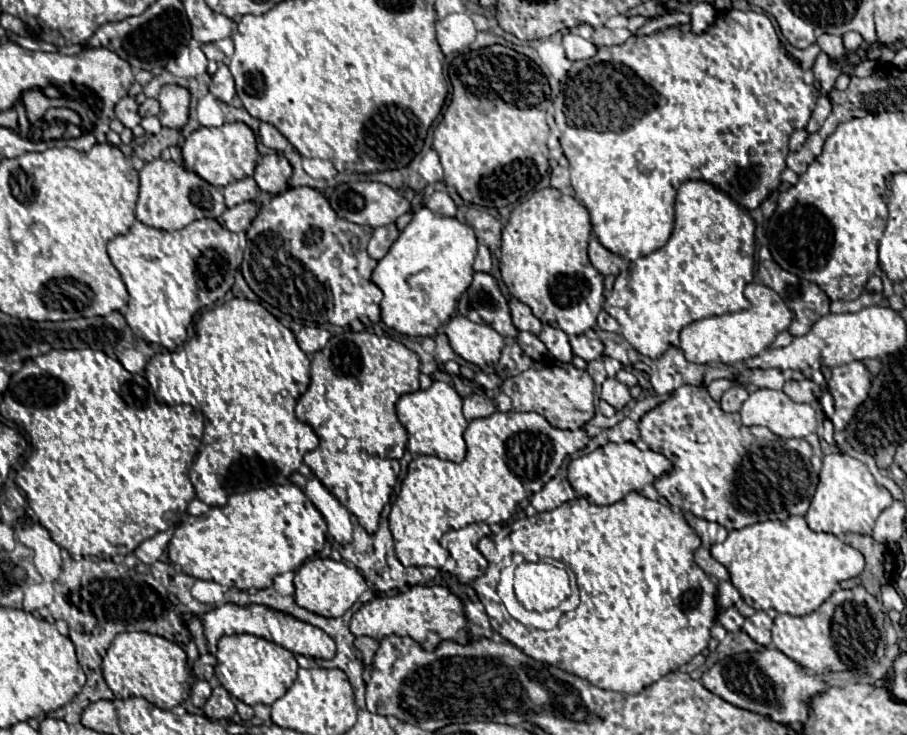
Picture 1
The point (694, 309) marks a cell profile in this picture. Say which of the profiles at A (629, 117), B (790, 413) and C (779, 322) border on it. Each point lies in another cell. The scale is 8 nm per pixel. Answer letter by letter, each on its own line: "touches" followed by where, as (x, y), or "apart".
A: touches (674, 210)
B: apart
C: touches (721, 314)

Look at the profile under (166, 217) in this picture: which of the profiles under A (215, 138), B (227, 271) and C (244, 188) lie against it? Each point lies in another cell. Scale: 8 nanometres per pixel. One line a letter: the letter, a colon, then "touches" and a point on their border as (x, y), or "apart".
A: touches (200, 176)
B: touches (174, 229)
C: touches (224, 198)

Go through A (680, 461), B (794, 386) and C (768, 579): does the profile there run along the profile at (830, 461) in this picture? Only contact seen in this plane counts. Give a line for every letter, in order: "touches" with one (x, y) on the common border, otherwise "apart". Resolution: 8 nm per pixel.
A: touches (815, 486)
B: apart
C: touches (819, 531)

